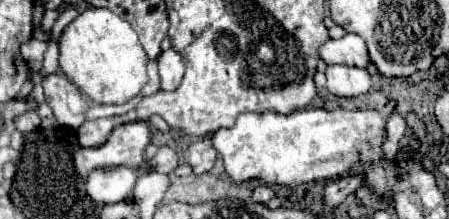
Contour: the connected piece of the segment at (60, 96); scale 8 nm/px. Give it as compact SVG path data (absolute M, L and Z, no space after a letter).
M64 74L46 76L42 86L44 86L46 104L52 108L58 124L78 130L84 122L86 110L90 108L90 102L80 92L80 88L68 78L64 78Z

